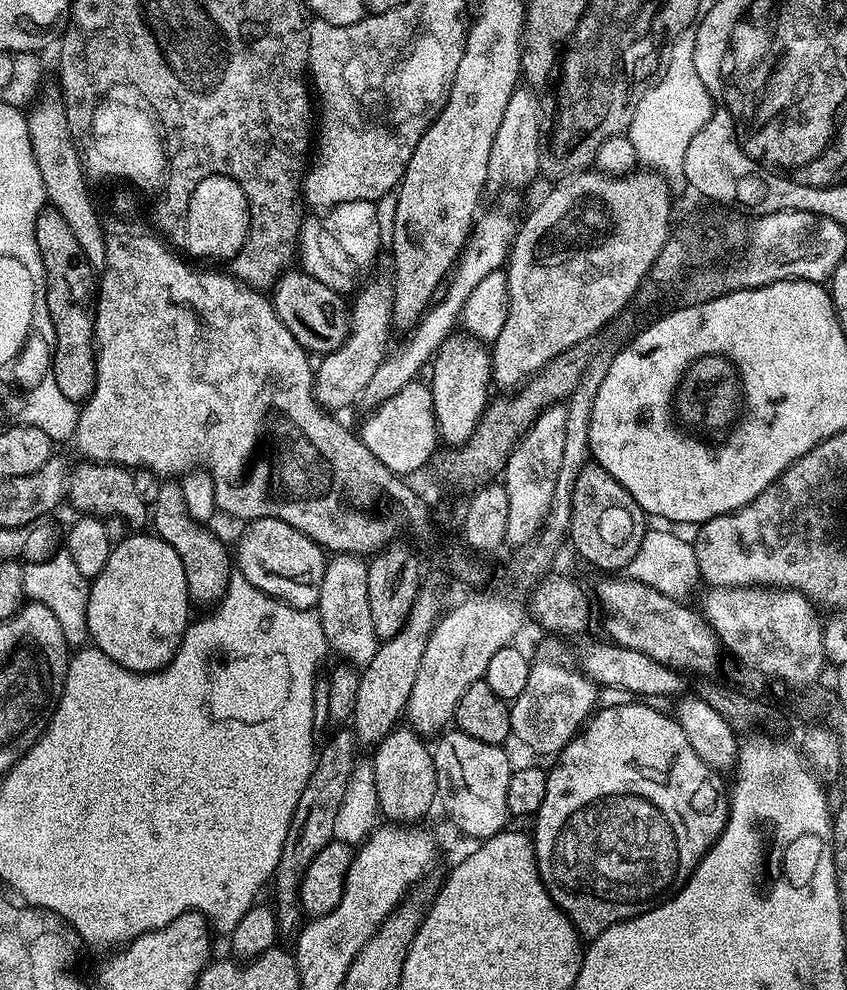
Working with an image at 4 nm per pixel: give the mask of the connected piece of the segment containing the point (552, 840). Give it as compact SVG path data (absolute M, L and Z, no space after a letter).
M637 702L626 706L601 707L572 737L572 741L561 750L555 760L556 765L547 769L546 798L542 798L542 806L534 817L536 861L540 876L544 880L544 889L550 893L555 904L568 915L581 937L595 938L602 934L602 930L628 920L631 916L637 916L661 898L679 892L681 886L692 877L692 871L699 866L703 856L714 846L728 821L730 792L726 784L724 788L725 777L698 758L676 718L666 712L650 710L650 706L642 706Z

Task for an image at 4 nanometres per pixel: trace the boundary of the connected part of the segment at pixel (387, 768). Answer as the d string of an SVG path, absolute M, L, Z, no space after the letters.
M397 727L379 744L375 745L376 756L371 757L374 768L374 783L377 787L379 815L396 826L412 826L420 820L432 804L437 803L436 767L432 761L433 749L411 727Z

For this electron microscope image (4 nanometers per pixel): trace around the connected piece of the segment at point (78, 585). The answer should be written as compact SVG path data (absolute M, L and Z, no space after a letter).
M66 550L57 551L57 553L44 560L42 563L27 563L23 572L23 588L25 597L40 605L46 606L54 618L58 621L58 626L62 629L62 636L70 648L83 647L89 641L88 619L86 618L86 610L89 609L89 590L91 588L90 581L75 568L74 560L70 558Z

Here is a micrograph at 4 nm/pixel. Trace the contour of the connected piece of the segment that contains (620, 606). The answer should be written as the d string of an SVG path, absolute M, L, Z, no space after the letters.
M604 578L600 584L600 600L609 612L607 639L654 658L656 662L682 674L696 672L710 676L718 666L722 645L716 632L701 611L692 610L687 603L654 590L638 581L621 578Z

